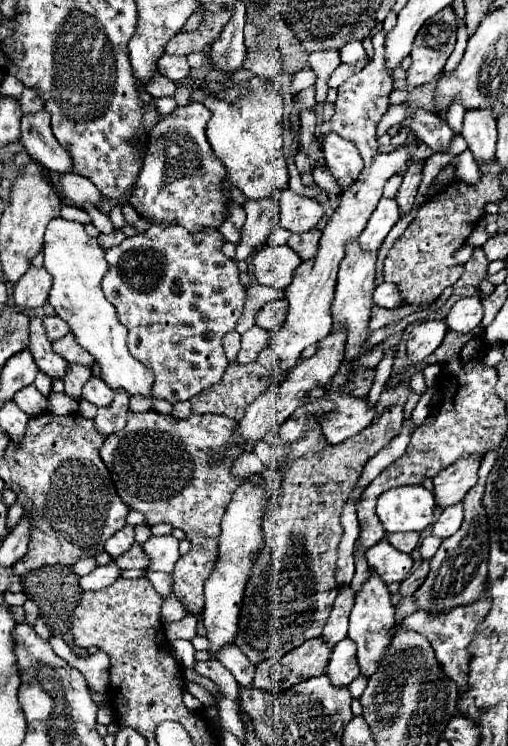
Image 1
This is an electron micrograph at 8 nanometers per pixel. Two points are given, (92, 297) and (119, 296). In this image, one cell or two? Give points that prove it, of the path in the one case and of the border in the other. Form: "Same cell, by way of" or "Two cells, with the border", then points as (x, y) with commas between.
Two cells, with the border (105, 251), (109, 270), (102, 280), (101, 287), (103, 293), (115, 306), (119, 321), (127, 328), (127, 347), (130, 354), (151, 370)

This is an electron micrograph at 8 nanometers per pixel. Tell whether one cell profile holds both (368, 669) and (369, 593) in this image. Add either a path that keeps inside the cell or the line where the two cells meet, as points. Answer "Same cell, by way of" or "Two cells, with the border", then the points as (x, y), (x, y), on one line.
Same cell, by way of (367, 667), (362, 644), (366, 621)

